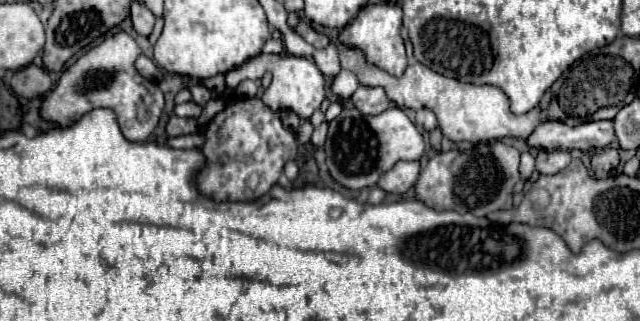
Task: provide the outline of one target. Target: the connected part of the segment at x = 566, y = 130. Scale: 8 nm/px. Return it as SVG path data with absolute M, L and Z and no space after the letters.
M593 121L593 123L579 123L579 125L567 125L567 123L539 123L535 131L525 139L529 147L535 149L597 149L607 147L615 139L613 123L611 121Z

